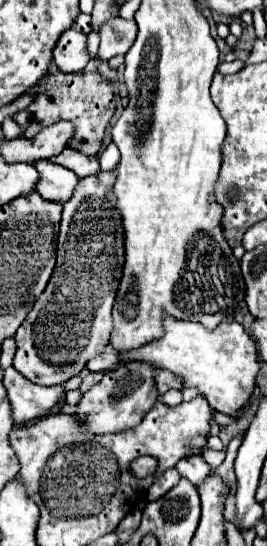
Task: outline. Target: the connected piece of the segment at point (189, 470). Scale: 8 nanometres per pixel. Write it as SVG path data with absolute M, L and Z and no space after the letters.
M193 454L193 456L185 458L183 462L179 462L179 464L177 464L177 470L179 470L179 474L181 474L183 478L187 478L193 486L201 486L201 482L203 482L203 480L209 476L209 472L211 472L209 464L205 464L199 454Z

